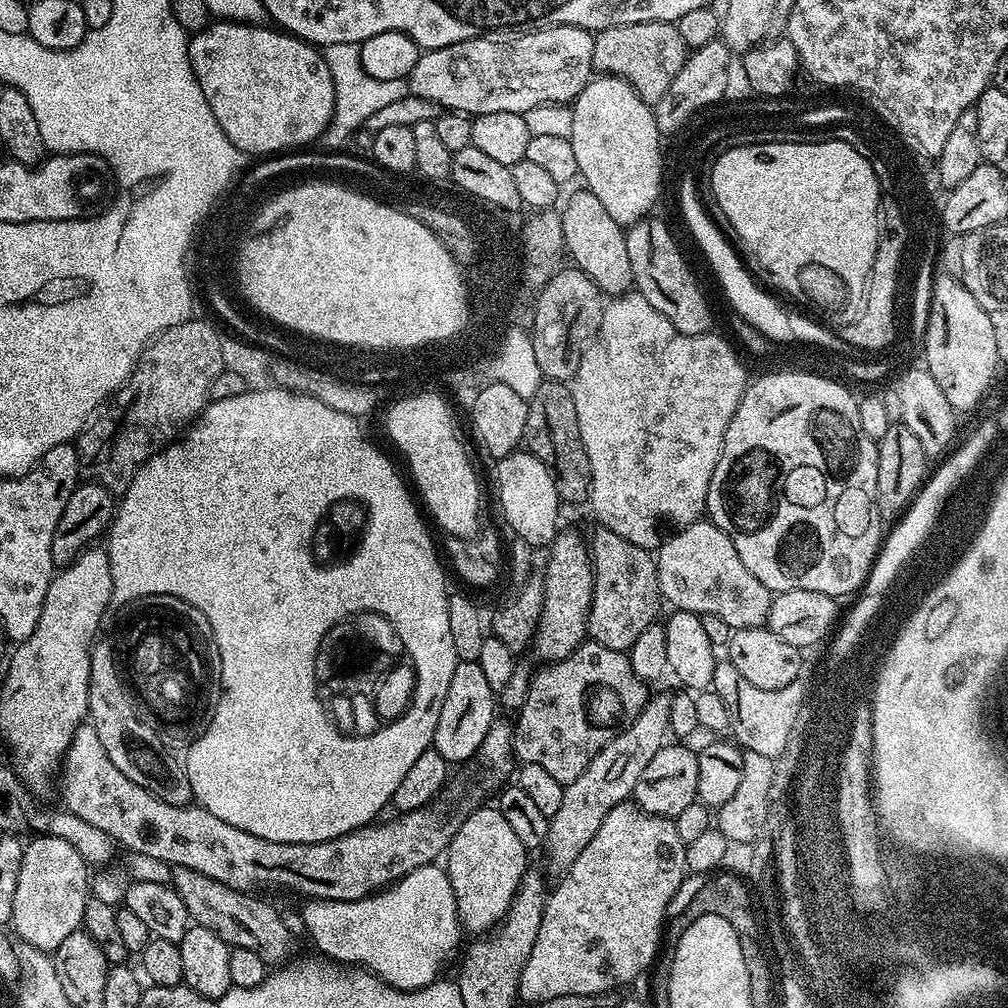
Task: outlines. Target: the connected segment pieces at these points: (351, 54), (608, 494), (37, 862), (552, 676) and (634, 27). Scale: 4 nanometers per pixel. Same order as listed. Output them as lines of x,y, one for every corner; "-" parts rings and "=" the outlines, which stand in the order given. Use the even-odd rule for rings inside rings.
338,42
327,45
322,55
326,66
332,72
334,82
334,110
326,130
321,134
319,143
328,150
340,150
351,141
357,131
364,128
367,118
372,117
378,110
385,108
390,102
397,102
405,91
404,80
383,80
370,78
360,61
360,49
357,45
=
629,290
621,296
611,297
605,303
602,322
598,326
596,336
584,349
576,375
570,381
574,410
578,410
578,430
582,434
582,446
586,446
586,458
590,462
592,512
600,519
597,521
603,527
614,530
614,534
618,534
618,538
626,538
626,542
634,542
634,546
642,546
649,550
659,549
662,536
656,533
656,523
663,516
669,516
676,526
683,526
694,524
705,515
710,478
714,478
714,466
718,466
718,458
724,449
726,430
742,402
745,388
750,383
750,375
748,376
747,370
744,369
743,362
736,357
735,350
722,337
716,335
682,334
672,325
670,318
666,318
666,314
658,314
658,310
654,310
654,306
650,306
650,302
646,302
646,298
642,298
640,292
=
43,834
29,839
18,870
18,890
14,890
11,927
16,928
16,936
47,954
62,946
65,938
83,925
84,907
90,898
88,872
89,865
70,842
=
591,642
581,644
579,648
575,648
566,658
557,660
555,664
541,667
541,669
541,672
538,673
537,676
535,673
535,675
529,679
528,693
524,699
524,704
518,709
517,716
520,717
514,720
514,727
512,729
512,751
515,759
519,761
520,764
542,766
542,770
548,771
553,778
558,778
560,784
566,786
570,782
574,782
574,778
578,778
578,774
582,774
582,770
586,770
588,763
590,763
619,732
624,731
629,724
634,723
638,718
638,714
644,709
650,699
650,691
648,692
649,685
636,677
625,653
619,652
618,650
610,650
606,646
593,644
=
642,22
613,28
601,28
592,41
592,67
597,73
622,78
645,102
656,105
670,90
670,82
682,70
686,46
675,23

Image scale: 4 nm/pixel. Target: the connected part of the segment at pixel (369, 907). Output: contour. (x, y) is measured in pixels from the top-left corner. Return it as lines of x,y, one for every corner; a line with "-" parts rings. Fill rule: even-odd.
435,863
422,866
418,870
414,870
408,876
403,876
385,887
383,890
377,891
371,896
363,896
361,900
310,900
303,901
304,909
301,910
300,916
304,919
304,928
312,935
312,940
316,943
316,948
321,952
321,957
329,956
329,961
339,962
344,966
352,966
348,964
361,964
361,969
367,970
372,975
384,981
391,988
398,988
402,992
415,992
418,988
425,988
428,984
433,984
441,975
440,972
444,968
444,963
451,958
456,952
456,947
460,944
460,936
462,937
462,929
460,919
458,918
458,910
456,909
456,899
454,898
454,886
450,886
450,878
447,871
443,867
437,866

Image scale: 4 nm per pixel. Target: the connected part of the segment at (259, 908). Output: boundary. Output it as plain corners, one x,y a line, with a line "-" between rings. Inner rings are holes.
173,867
171,886
176,889
177,894
182,898
182,902
185,903
189,921
202,925
208,930
214,930
223,941
229,944
229,947
254,950
259,958
263,960
264,964
270,968
287,961
285,959
292,946
290,930
277,910
266,901
256,898
255,896
257,895
236,891
222,882
217,882
189,868

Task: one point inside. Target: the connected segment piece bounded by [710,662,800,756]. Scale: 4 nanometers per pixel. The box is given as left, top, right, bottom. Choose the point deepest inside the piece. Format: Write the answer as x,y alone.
760,721

